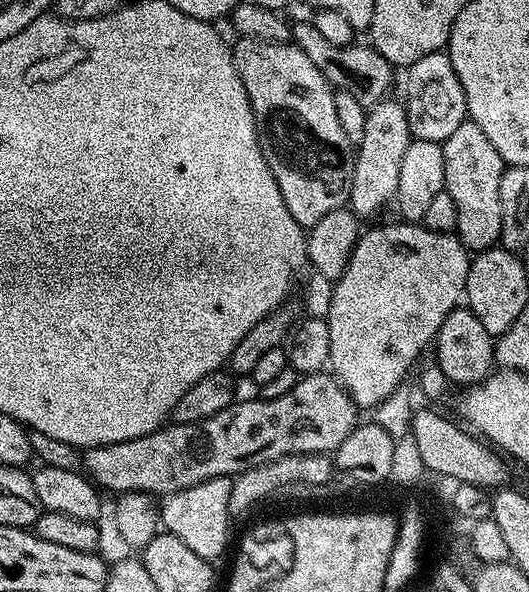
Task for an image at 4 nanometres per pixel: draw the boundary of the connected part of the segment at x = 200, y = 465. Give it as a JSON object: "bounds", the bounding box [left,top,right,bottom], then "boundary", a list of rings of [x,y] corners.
{"bounds":[83,374,359,497],"boundary":[[[302,374],[291,390],[283,393],[283,397],[254,397],[245,399],[242,403],[241,400],[235,401],[227,409],[215,413],[215,417],[207,417],[198,423],[170,422],[131,441],[84,448],[83,469],[93,483],[107,493],[140,491],[154,497],[168,497],[215,477],[242,475],[247,469],[255,469],[284,455],[324,455],[336,452],[347,435],[357,428],[357,415],[359,408],[353,404],[352,397],[341,388],[341,384],[332,374]]]}

